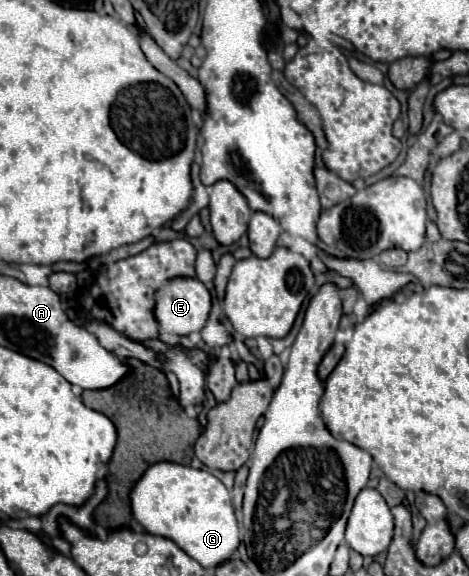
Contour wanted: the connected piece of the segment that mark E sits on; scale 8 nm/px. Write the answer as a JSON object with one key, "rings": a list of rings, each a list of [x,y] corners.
{"rings":[[[172,278],[154,294],[154,318],[164,332],[188,336],[190,332],[200,332],[204,328],[210,304],[210,292],[198,278]]]}

